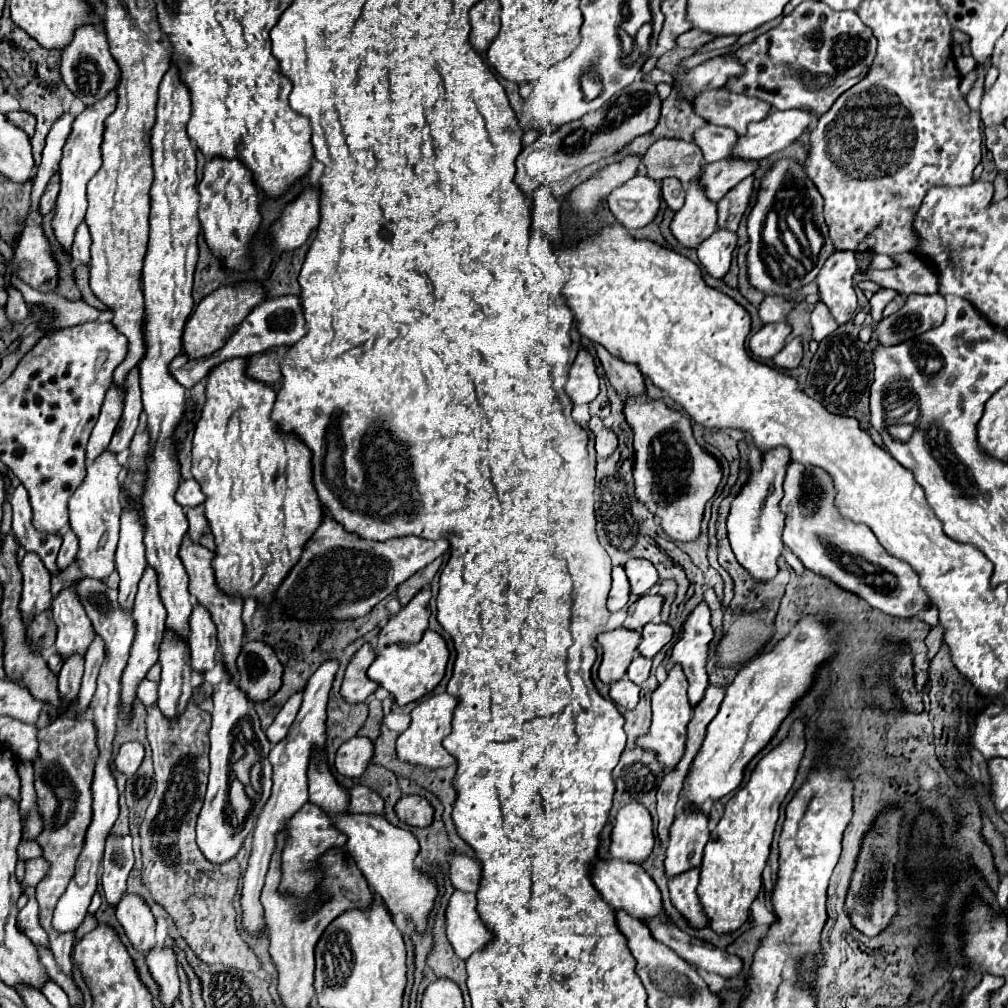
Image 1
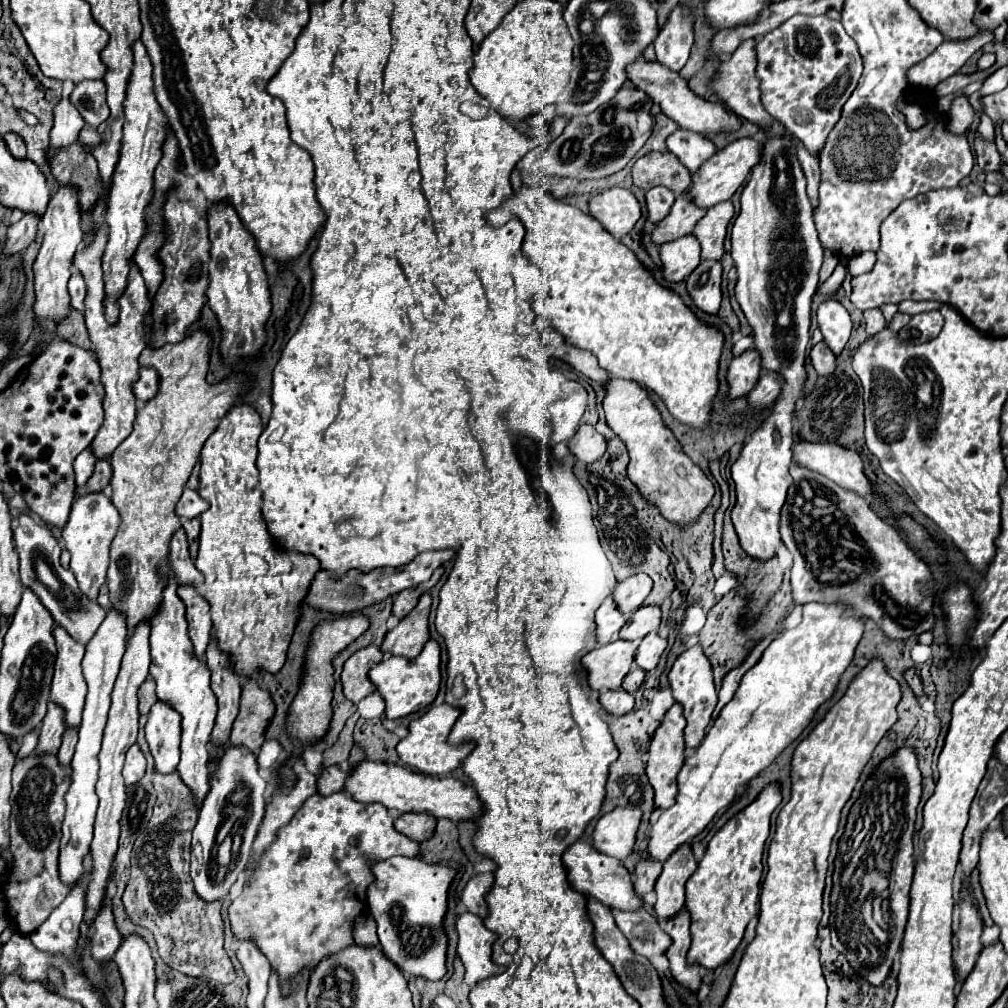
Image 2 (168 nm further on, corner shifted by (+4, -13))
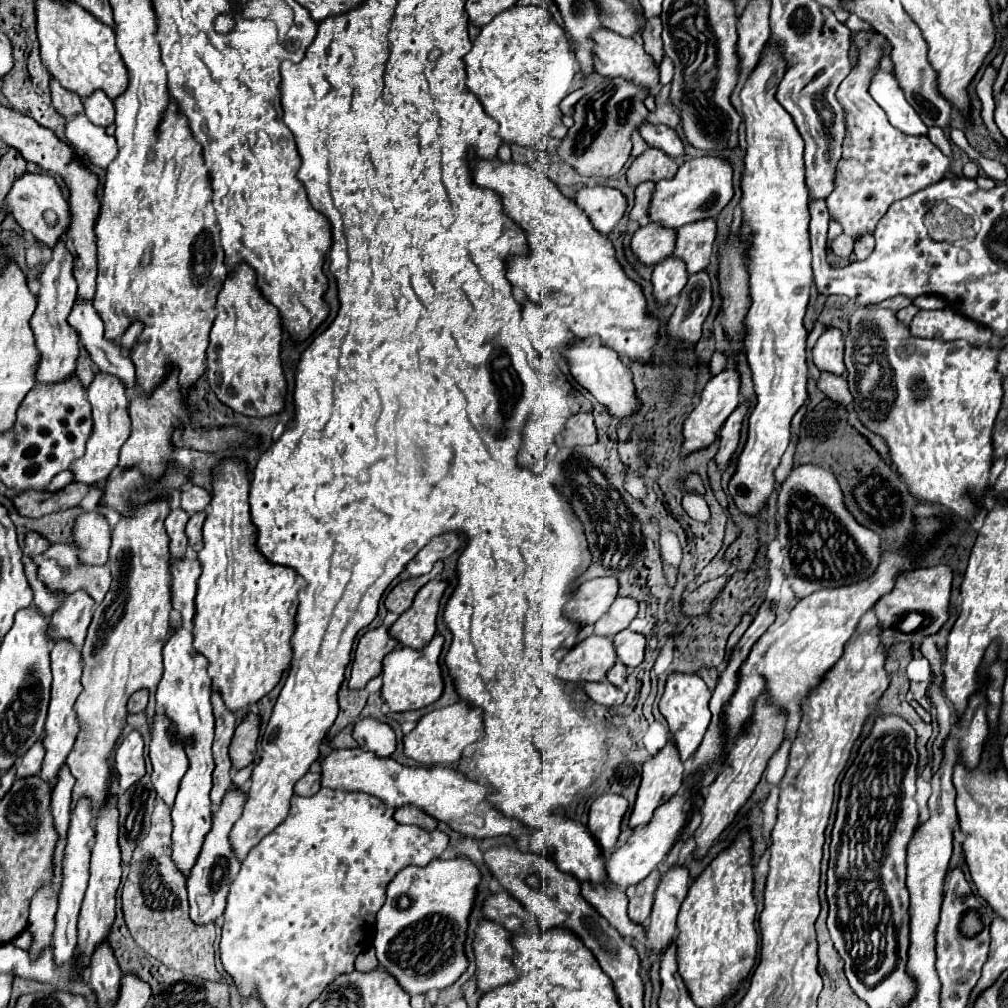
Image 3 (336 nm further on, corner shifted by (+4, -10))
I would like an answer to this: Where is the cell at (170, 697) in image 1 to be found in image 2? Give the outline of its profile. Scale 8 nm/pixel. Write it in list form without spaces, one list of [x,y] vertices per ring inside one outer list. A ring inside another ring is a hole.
[[[155,702],[145,724],[145,738],[149,738],[149,748],[155,758],[155,770],[159,774],[173,774],[179,762],[179,742],[181,742],[181,716],[165,702]]]

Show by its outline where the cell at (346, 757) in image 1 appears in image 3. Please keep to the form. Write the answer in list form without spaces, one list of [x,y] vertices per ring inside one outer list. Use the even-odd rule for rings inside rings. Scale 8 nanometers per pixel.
[[[309,771],[303,775],[303,779],[297,783],[297,795],[315,795],[321,789],[321,771]]]

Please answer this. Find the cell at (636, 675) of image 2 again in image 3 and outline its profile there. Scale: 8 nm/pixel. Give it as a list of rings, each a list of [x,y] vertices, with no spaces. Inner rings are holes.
[[[619,661],[619,663],[615,663],[615,667],[609,671],[609,675],[607,675],[607,681],[611,681],[613,685],[617,685],[617,687],[621,687],[621,685],[625,685],[627,683],[627,667]]]

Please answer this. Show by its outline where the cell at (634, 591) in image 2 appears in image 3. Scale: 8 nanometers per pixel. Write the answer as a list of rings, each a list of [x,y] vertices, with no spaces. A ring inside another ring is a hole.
[[[601,577],[585,581],[577,587],[573,599],[567,603],[563,615],[585,625],[593,625],[601,615],[605,615],[615,599],[619,597],[619,579],[617,577]]]

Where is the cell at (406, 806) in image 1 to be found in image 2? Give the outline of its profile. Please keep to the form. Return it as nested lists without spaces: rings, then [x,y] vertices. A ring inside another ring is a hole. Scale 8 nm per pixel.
[[[401,814],[395,820],[395,828],[415,842],[429,840],[435,832],[437,820],[429,814]]]

